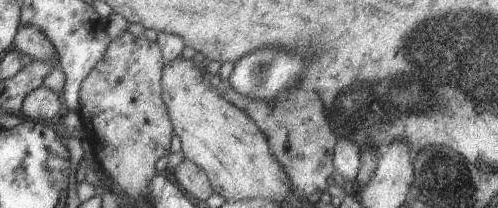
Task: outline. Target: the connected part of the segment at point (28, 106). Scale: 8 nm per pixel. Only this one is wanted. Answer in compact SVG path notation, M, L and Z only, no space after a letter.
M41 86L24 99L21 113L31 121L47 124L62 111L62 103L60 93Z

